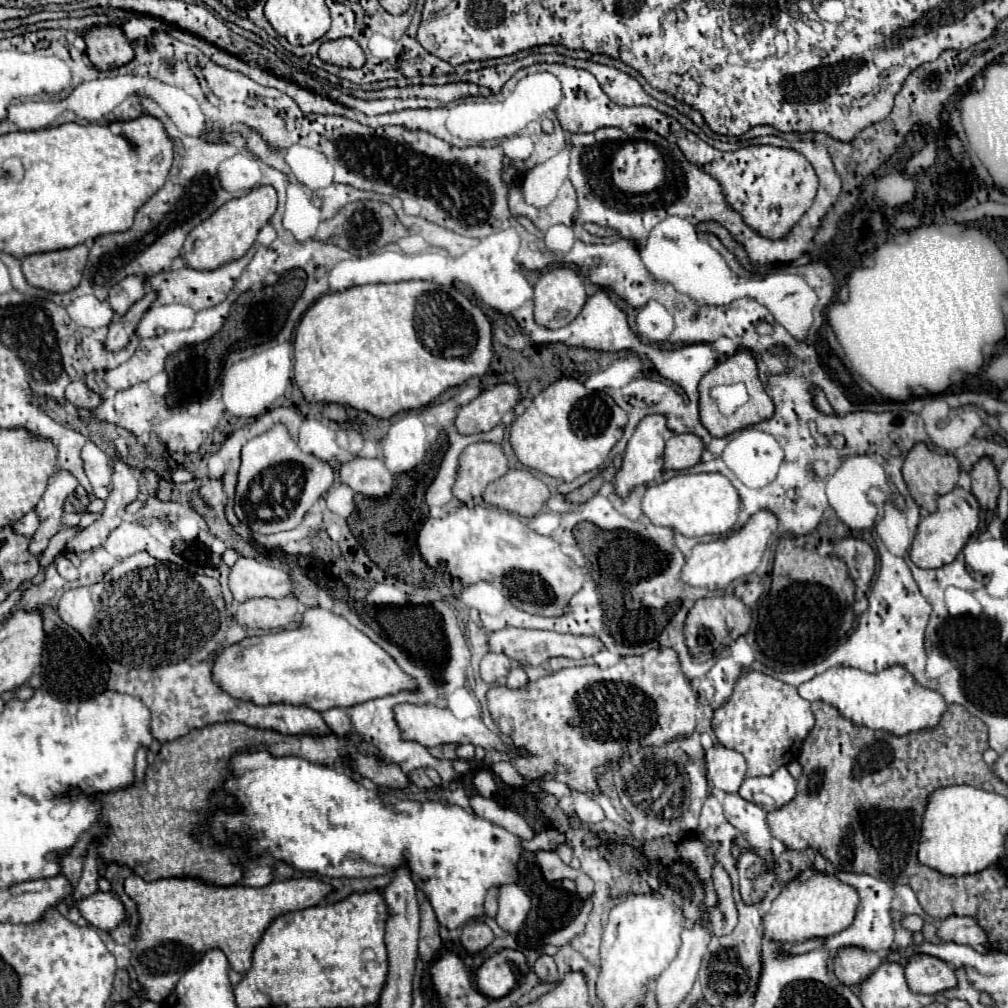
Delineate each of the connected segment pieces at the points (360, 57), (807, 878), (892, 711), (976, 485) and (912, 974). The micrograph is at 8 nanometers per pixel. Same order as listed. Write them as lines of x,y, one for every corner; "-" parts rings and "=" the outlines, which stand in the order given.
337,38
321,44
317,56
323,62
341,66
341,68
361,68
365,64
365,54
353,38
=
809,868
801,872
793,882
789,882
773,900
771,910
763,914
763,938
779,944
799,944
811,938
829,938
853,922
855,910
857,892
851,886
845,886
835,876
=
837,666
801,684
797,690
801,698
809,702
821,700
837,708
839,714
851,720
853,724
867,726
873,730
885,730
893,736
931,730
939,724
943,712
947,710
947,704
939,692
927,690
913,682
913,676
901,666
893,666
889,670
883,670
881,674
865,674
857,668
=
981,458
975,468
971,470
971,492
981,504
981,508
995,510
997,508
997,496
999,496
999,480
997,470
989,458
=
917,956
907,964
907,982
921,994
937,994
957,984
955,970
933,956

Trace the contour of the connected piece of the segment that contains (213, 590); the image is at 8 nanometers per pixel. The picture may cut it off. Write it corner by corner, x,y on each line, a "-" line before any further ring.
147,552
133,554
131,558
119,562
111,568
103,582
67,590
57,606
57,614
61,620
81,632
81,636
91,644
91,648
109,664
109,690
135,696
143,700
143,704
151,710
151,734
161,744
175,740
187,734
193,728
217,724
217,722
241,722
255,728
271,728
281,734
309,734
309,736
327,736
331,734
321,714
309,710
307,706
285,706
285,704
269,704
257,706
253,702
237,700
225,694
211,680
211,666
215,654
223,646
231,646
245,638
245,630
235,622
231,612
225,608
221,586
217,580
207,576
191,576
187,570
159,562

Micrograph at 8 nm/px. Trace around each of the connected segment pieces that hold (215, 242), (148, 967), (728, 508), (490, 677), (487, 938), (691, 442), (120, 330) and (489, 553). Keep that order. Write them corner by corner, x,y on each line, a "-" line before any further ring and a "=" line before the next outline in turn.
259,186
241,198
229,200
225,206
221,206
221,210
211,214
205,222
197,224
189,232
181,250
185,266
193,270
209,272
209,270
217,270
227,262
241,258
255,244
257,232
269,222
275,208
277,208
277,194
273,186
=
131,874
125,880
125,892
127,896
137,904
139,910
139,928
135,936
135,948
131,952
131,968
135,972
135,980
141,988
141,998
151,1002
163,1002
173,986
179,982
181,974
189,970
193,964
201,960
205,950
219,948
229,958
229,966
241,974
245,974
251,968
251,954
255,944
259,942
263,930
269,926
269,922
285,912
291,910
303,910
309,906
317,906
327,894
331,886
323,884
315,878
293,878
283,882
271,882
263,888
249,888
249,886
205,886
205,882
197,882
195,878
169,878
169,880
157,880
157,882
145,882
141,876
=
679,474
645,490
643,512
655,526
671,528
683,536
719,536
737,522
739,494
723,474
=
489,652
483,660
481,660
481,678
491,684
491,682
501,682
505,680
505,676
509,674
513,662
505,656
505,654
495,654
=
473,922
469,926
463,928
461,934
461,946
469,952
469,954
477,954
483,948
487,948
493,942
493,932
487,924
483,922
=
671,434
665,442
665,470
685,470
701,460
703,442
695,434
=
149,290
139,302
135,302
125,316
115,316
113,322
109,324
109,334
105,338
105,348
109,352
117,352
121,348
125,348
131,340
131,336
135,334
135,328
137,328
137,322
141,320
141,316
145,314
145,310
149,308
149,304
153,302
155,294
=
461,506
447,518
425,520
425,524
417,534
417,550
431,568
441,568
437,564
443,564
445,570
453,578
459,578
463,584
475,584
479,580
485,580
497,586
497,582
501,582
503,592
509,594
521,610
531,614
541,614
541,616
557,616
565,612
569,598
583,586
583,580
585,580
581,568
575,566
567,554
563,554
561,546
555,540
533,532
519,520
519,516
499,508

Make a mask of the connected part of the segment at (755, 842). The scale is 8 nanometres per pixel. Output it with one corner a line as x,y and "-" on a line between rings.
725,794
723,798
723,812
725,818
741,832
741,836
749,842
749,846
763,858
763,864
769,866
771,856
771,842
773,836
767,828
767,812
761,806
743,800
739,794

